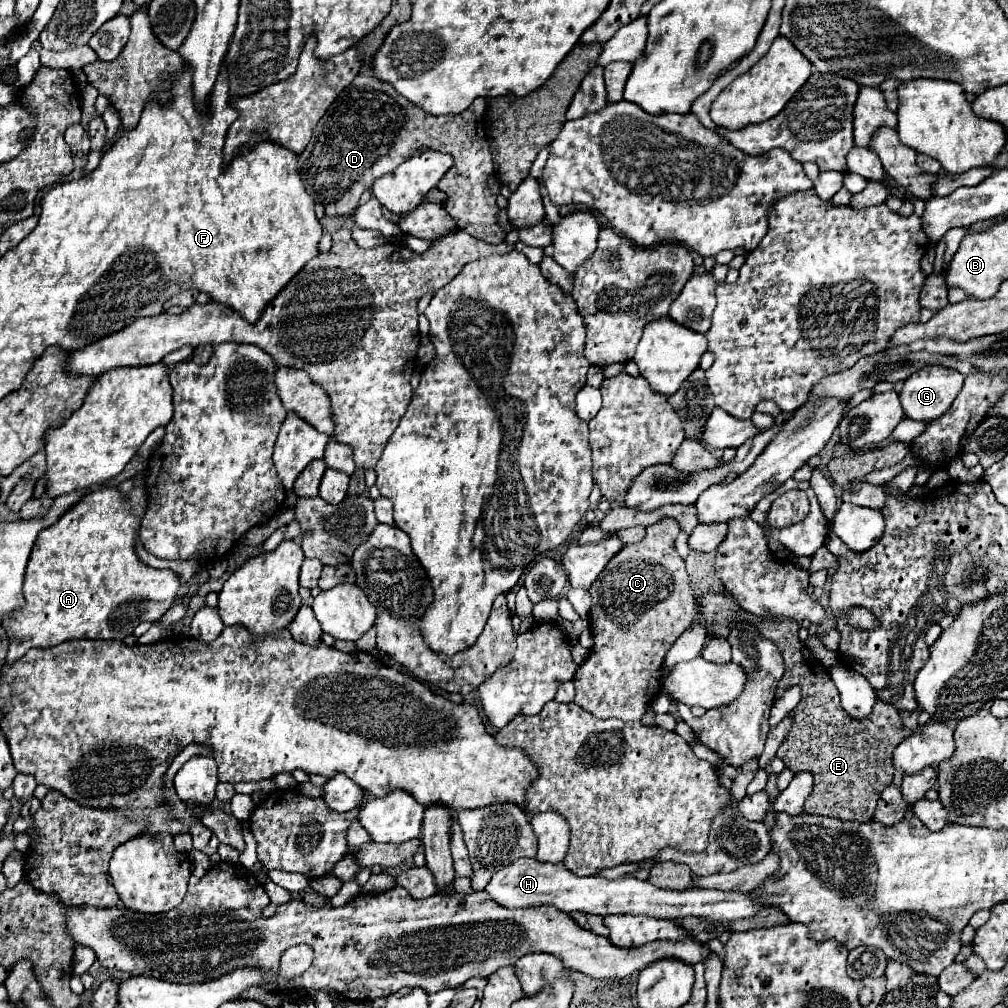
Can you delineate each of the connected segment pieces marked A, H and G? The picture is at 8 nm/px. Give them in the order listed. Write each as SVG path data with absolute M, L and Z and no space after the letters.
M141 487L140 491L131 492L129 498L123 498L117 488L93 488L79 504L73 506L73 510L63 514L59 522L39 534L25 574L25 608L15 610L9 618L5 618L5 622L1 622L11 642L7 662L21 658L29 648L49 648L75 638L123 640L133 634L137 624L147 620L155 622L169 610L181 586L179 576L171 570L155 570L145 566L135 556L133 548L148 500L146 490Z
M519 858L517 862L499 870L485 892L493 902L505 908L525 908L525 906L555 906L557 910L571 912L587 912L597 916L607 914L633 914L633 916L653 916L661 920L677 920L687 916L713 918L717 922L731 922L739 918L751 918L765 906L755 902L751 894L739 892L721 892L721 890L699 890L687 888L681 892L663 890L653 886L651 882L641 882L635 876L619 876L615 880L607 880L601 876L585 876L579 878L565 870L563 864L539 862L535 858Z
M925 366L903 382L901 404L905 418L931 422L945 414L963 388L963 376L945 366Z

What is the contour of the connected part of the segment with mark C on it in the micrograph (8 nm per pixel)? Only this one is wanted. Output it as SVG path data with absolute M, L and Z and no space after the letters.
M663 518L659 524L647 528L647 536L637 544L627 544L621 554L613 556L605 570L599 574L597 582L589 586L593 598L591 606L591 634L593 648L589 658L575 672L575 704L591 712L593 716L607 720L619 718L625 722L639 722L647 712L661 686L661 664L667 650L675 640L693 624L697 614L697 602L691 590L689 576L685 572L685 562L675 550L675 538L681 532L679 524L673 518Z

